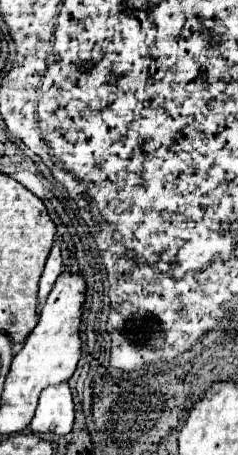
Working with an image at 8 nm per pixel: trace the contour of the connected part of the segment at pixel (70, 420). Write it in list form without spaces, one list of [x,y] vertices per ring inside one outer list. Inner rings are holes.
[[[58,384],[42,390],[36,414],[30,422],[34,434],[68,434],[74,424],[74,402],[70,386]]]

